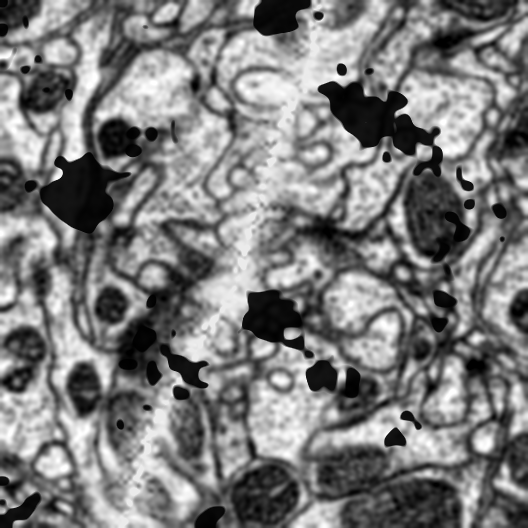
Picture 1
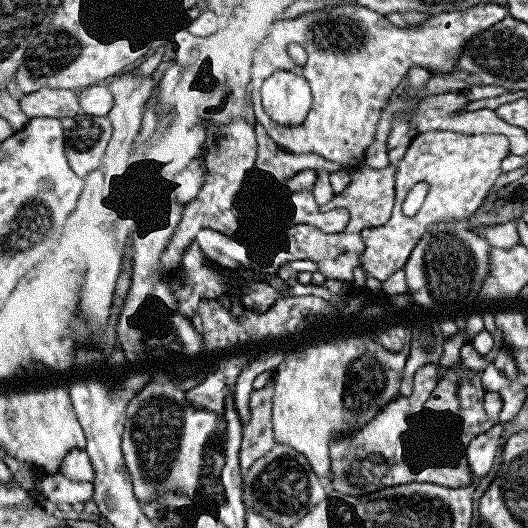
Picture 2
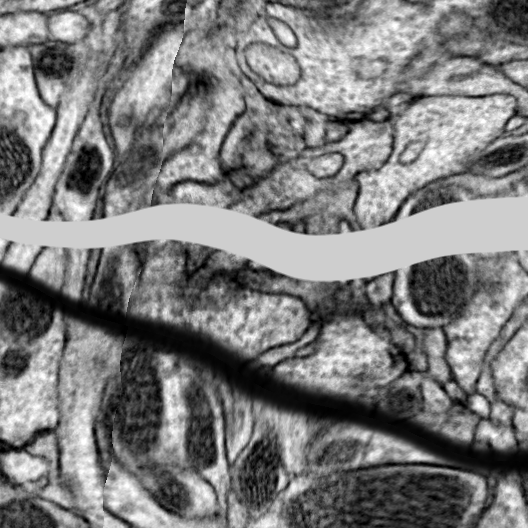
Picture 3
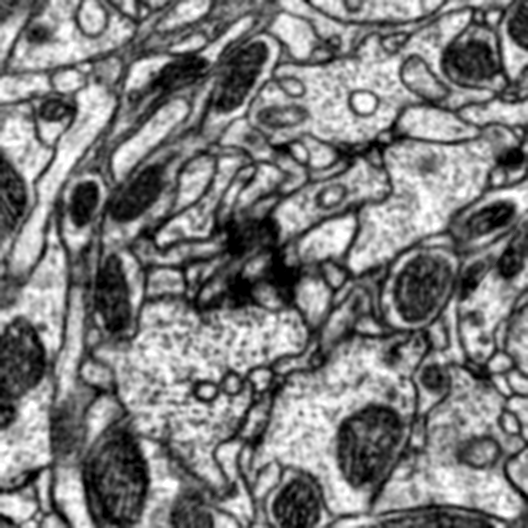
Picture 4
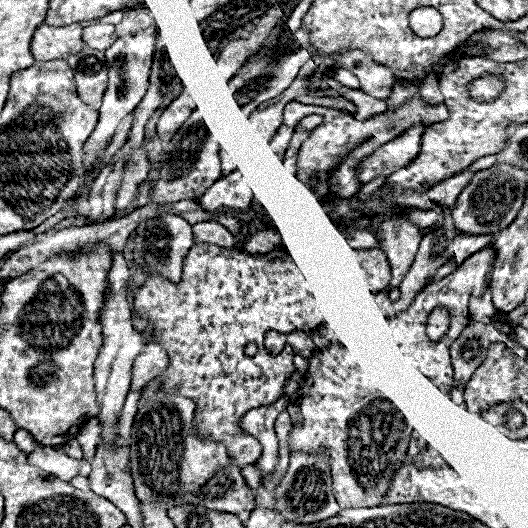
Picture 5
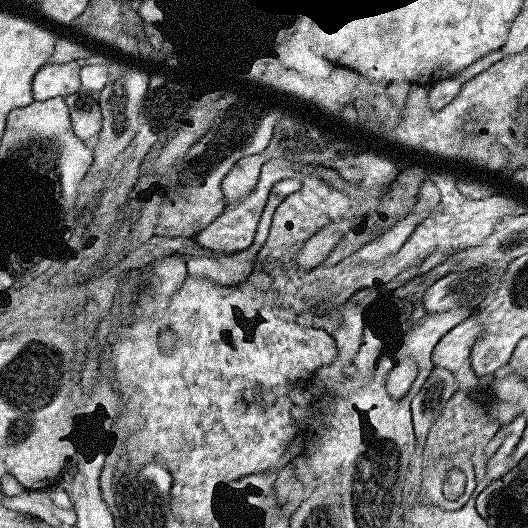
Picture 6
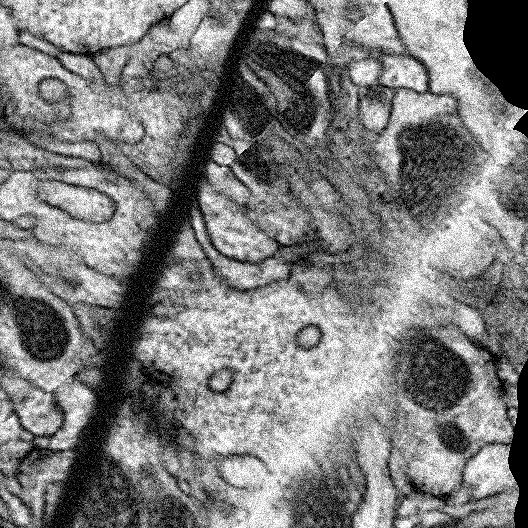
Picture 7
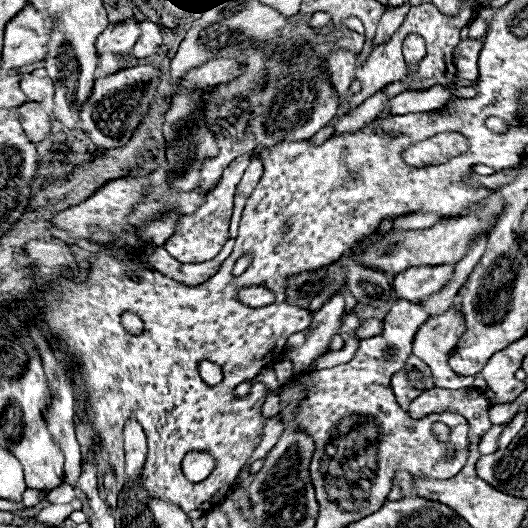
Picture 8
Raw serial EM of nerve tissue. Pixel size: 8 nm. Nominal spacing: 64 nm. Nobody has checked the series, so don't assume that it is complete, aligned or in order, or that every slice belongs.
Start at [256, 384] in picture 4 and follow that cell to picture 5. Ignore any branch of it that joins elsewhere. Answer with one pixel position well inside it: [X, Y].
[302, 343]

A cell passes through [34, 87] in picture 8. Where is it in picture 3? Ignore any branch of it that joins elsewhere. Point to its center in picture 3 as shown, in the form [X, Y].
[67, 27]

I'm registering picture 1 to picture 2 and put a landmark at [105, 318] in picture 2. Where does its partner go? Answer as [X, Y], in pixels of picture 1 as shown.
[74, 281]

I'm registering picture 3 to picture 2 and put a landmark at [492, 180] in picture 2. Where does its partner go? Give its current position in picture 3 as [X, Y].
[495, 137]

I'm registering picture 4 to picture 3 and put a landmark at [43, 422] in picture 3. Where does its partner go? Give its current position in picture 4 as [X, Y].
[34, 464]

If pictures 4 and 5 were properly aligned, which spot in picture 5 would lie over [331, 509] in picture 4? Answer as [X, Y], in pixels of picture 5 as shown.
[337, 499]

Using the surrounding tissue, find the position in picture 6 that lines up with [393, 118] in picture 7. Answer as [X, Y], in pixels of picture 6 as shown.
[67, 126]

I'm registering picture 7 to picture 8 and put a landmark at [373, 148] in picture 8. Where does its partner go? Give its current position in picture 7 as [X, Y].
[140, 196]

